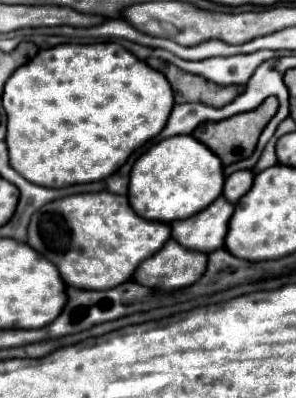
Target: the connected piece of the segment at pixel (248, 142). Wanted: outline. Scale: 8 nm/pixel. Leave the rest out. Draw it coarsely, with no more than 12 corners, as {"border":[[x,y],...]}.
{"border":[[268,97],[254,111],[202,123],[192,137],[222,165],[254,153],[278,111]]}

